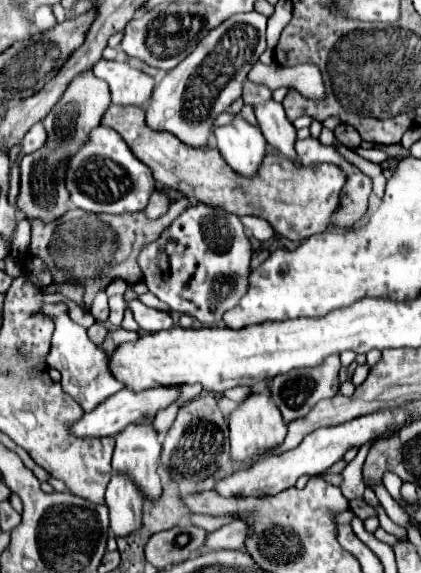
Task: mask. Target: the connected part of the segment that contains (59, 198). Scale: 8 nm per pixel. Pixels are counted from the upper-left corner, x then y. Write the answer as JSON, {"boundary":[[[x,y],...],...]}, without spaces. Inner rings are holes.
{"boundary":[[[86,71],[84,75],[78,75],[70,87],[68,93],[56,103],[56,107],[48,113],[48,117],[42,121],[44,129],[48,133],[48,139],[44,147],[38,151],[24,155],[20,161],[20,193],[18,193],[18,209],[24,213],[26,219],[34,221],[40,219],[44,223],[50,223],[58,217],[62,217],[68,211],[70,193],[66,189],[66,171],[72,155],[84,147],[90,139],[90,131],[100,125],[104,113],[110,107],[110,91],[108,85],[92,75],[92,71]]]}

